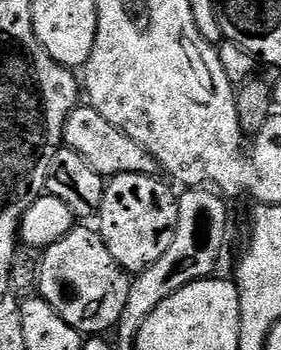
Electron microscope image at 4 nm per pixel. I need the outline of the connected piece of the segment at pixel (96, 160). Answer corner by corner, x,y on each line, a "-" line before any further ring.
86,103
79,104
68,115
62,128
62,139
65,148
76,151
76,155
80,155
80,159
84,159
84,163
88,163
88,167
92,167
92,171
99,173
103,179
125,173
154,175
160,169
158,160
144,147
140,147
140,143
136,143
136,139
124,135
124,131
120,131
115,125
108,123
108,119
104,119
104,115
100,115
100,111
96,111

